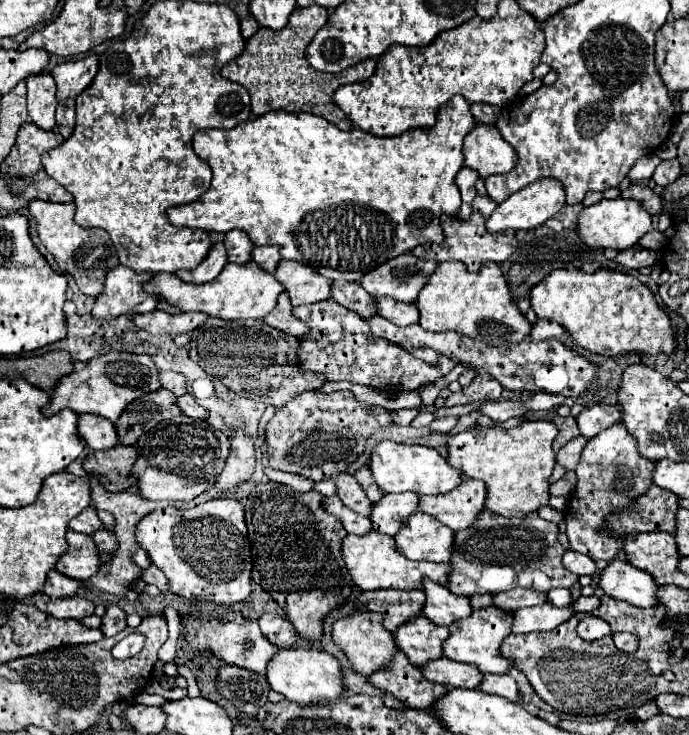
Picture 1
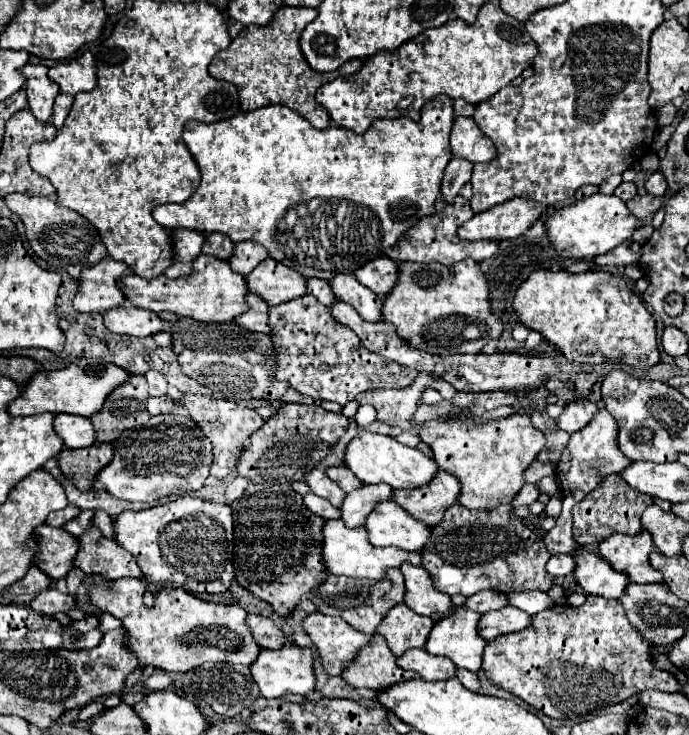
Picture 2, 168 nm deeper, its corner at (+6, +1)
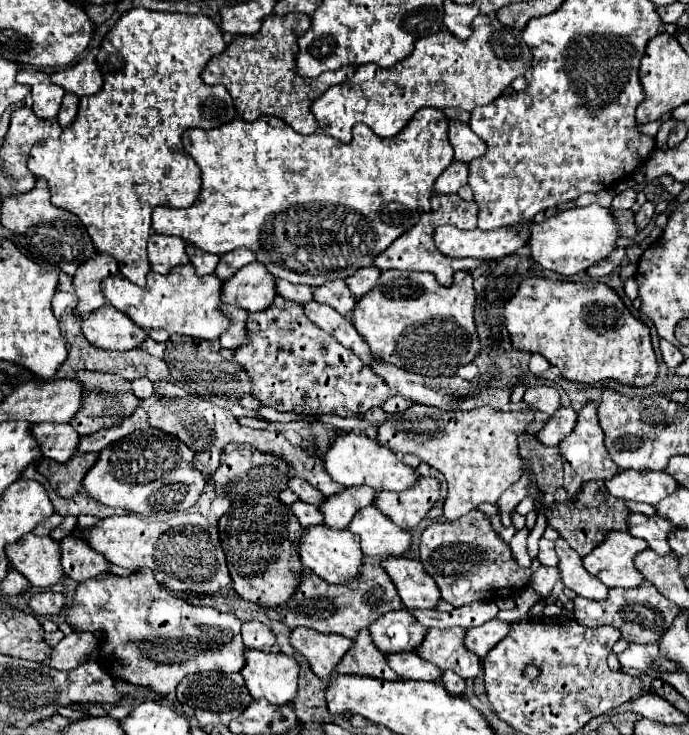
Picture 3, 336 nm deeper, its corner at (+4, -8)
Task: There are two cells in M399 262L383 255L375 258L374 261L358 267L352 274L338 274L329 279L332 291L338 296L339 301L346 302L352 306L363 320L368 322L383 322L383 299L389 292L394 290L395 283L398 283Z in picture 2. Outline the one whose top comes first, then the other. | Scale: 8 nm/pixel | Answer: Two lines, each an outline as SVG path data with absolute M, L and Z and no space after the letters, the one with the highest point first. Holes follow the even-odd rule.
M385 255L358 267L353 274L366 289L372 290L374 294L383 299L394 290L395 283L398 283L398 275L399 262Z
M338 274L329 279L339 301L352 306L363 320L383 322L383 298L366 289L352 274Z

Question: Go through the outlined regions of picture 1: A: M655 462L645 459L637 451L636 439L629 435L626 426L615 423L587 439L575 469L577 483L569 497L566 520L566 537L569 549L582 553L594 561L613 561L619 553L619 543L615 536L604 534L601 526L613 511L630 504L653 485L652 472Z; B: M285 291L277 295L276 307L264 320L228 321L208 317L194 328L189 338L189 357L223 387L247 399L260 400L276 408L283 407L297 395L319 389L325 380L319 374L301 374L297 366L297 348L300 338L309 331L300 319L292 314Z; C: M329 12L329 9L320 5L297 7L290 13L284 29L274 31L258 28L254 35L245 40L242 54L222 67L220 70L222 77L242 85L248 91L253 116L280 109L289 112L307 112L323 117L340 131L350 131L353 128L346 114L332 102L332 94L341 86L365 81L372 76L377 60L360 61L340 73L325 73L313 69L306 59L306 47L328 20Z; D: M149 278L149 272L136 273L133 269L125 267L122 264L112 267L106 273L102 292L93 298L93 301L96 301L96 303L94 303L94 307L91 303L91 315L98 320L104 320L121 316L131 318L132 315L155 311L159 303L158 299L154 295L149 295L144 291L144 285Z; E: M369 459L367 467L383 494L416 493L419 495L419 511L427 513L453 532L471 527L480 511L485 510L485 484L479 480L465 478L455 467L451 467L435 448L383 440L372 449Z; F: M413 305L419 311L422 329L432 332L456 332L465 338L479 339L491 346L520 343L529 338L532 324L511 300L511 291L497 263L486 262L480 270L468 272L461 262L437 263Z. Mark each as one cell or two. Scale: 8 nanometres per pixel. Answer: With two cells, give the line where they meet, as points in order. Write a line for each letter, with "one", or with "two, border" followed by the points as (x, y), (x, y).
A: one
B: two, border (262, 320), (270, 326), (274, 326), (298, 338)
C: one
D: one
E: two, border (464, 477), (456, 486), (446, 492), (431, 495), (421, 494), (419, 496)
F: one

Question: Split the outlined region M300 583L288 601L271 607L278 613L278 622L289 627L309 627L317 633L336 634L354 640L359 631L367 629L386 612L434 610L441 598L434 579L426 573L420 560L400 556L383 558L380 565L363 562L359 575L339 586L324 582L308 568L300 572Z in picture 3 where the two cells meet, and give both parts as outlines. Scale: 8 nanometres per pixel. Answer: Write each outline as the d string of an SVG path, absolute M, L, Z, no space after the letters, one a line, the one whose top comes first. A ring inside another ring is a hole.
M400 556L383 558L382 569L392 579L406 610L434 610L441 598L434 579L420 560Z
M363 562L359 575L351 582L339 586L324 582L308 568L300 572L300 583L288 601L271 607L278 613L278 622L289 627L309 627L317 633L336 634L354 640L359 631L367 629L378 617L386 612L405 609L400 595L388 573L382 566L372 562Z

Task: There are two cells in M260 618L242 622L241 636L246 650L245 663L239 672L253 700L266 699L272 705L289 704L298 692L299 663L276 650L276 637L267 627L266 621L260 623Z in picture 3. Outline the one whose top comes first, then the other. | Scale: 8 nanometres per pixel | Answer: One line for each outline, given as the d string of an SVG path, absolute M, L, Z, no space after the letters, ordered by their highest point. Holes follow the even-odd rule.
M259 619L242 622L241 636L244 647L264 653L276 651L277 642L273 631L267 627L266 621L260 623Z
M246 649L245 663L239 672L253 700L266 699L272 705L289 704L298 692L299 663L278 650L271 653Z

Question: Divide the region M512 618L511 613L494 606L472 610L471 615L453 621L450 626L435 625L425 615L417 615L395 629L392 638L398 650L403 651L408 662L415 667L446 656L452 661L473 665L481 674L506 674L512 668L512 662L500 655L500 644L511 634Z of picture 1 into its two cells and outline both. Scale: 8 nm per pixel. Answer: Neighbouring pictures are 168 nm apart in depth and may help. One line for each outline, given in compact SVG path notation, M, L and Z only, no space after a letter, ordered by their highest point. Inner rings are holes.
M494 606L472 610L471 615L453 621L448 626L449 634L443 643L443 656L452 661L469 663L480 670L481 674L506 674L512 668L512 662L500 655L500 644L511 634L512 618L511 613Z
M417 615L395 629L392 638L408 662L420 667L443 656L443 643L448 634L448 626L435 625L425 615Z

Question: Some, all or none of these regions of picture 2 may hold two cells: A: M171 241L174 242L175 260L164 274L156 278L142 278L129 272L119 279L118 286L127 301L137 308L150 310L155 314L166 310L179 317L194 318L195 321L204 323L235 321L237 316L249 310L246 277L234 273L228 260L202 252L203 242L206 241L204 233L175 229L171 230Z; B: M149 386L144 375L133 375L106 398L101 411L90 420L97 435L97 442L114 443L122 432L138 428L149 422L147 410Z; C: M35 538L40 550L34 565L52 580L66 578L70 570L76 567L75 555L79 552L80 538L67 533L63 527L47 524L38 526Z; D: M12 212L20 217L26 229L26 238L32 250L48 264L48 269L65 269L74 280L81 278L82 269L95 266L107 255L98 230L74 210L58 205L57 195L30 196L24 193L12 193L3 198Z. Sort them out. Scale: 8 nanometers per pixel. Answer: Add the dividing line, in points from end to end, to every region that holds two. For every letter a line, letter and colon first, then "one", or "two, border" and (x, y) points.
A: two, border (202, 252), (193, 262), (193, 272), (189, 275), (173, 278), (164, 275)
B: one
C: one
D: one

